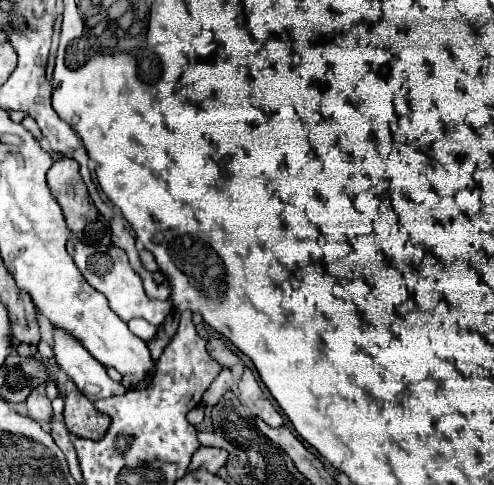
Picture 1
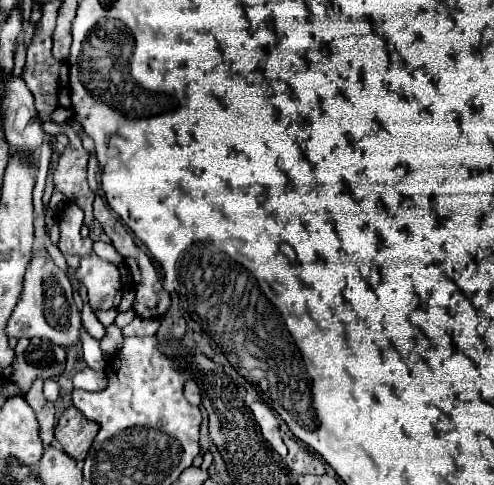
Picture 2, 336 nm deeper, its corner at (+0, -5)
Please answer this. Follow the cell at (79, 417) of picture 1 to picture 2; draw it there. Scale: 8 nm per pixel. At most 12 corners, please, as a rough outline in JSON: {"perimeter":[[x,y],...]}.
{"perimeter":[[72,405],[56,425],[70,457],[86,457],[100,425]]}

